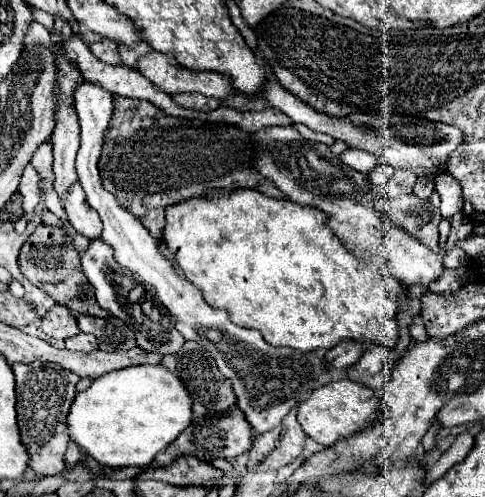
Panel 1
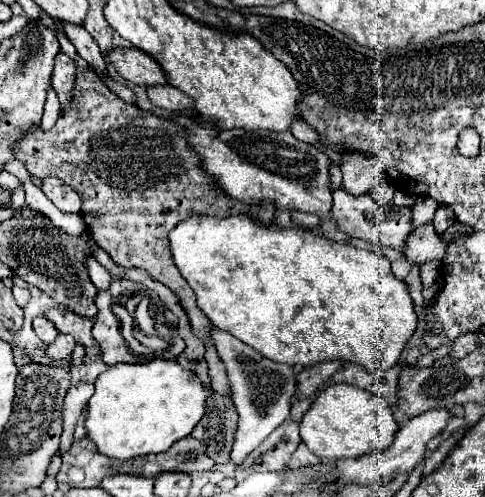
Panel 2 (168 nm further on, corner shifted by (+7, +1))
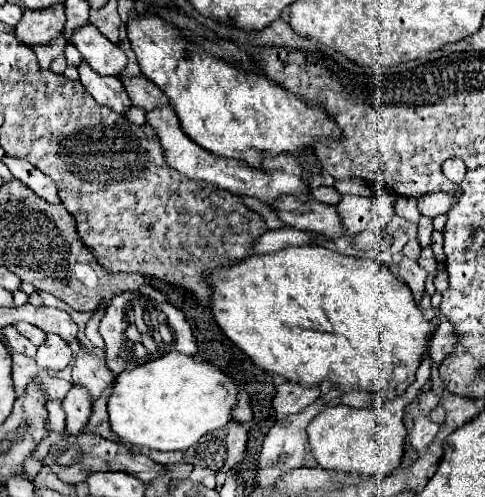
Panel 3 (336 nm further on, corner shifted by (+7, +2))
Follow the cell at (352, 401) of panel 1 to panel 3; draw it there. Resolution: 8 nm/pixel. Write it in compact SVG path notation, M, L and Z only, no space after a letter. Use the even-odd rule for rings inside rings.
M426 355L416 373L416 383L406 391L404 397L388 401L376 409L352 409L346 405L326 407L308 425L308 441L318 465L322 469L366 475L376 481L384 481L400 465L404 455L404 439L408 433L404 427L404 407L416 399L416 393L430 379L430 374L431 362Z

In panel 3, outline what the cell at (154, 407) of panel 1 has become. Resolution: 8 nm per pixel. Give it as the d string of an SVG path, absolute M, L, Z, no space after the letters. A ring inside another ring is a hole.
M170 351L154 361L134 367L132 371L122 371L116 377L114 393L110 395L108 401L110 425L112 431L118 437L122 437L126 443L144 445L158 451L186 451L188 447L196 445L200 437L232 421L232 409L238 403L238 393L240 391L232 381L232 377L228 377L216 365L178 351Z

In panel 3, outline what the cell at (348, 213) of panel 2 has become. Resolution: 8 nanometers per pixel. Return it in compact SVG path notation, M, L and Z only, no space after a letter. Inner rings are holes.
M288 195L280 201L274 201L270 207L278 215L278 219L288 227L324 233L330 239L340 237L340 217L336 213L336 207L332 205L324 205L316 199L300 201Z

